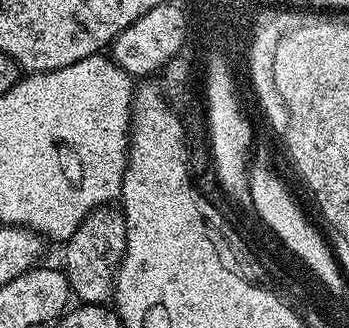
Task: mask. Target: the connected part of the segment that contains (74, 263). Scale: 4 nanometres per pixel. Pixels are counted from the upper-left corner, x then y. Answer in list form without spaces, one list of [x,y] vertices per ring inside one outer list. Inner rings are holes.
[[[111,205],[92,211],[83,224],[66,240],[62,269],[68,276],[68,284],[73,295],[80,297],[84,304],[104,304],[113,297],[116,272],[120,265],[124,245],[128,239],[128,229],[124,215]],[[108,298],[108,299],[107,299]]]

